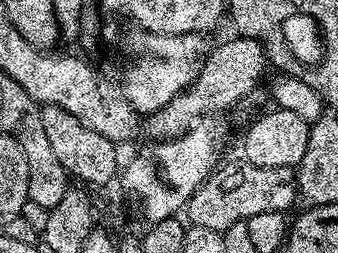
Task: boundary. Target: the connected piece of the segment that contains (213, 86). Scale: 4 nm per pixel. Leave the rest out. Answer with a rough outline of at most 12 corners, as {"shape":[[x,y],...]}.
{"shape":[[256,39],[209,50],[184,93],[145,118],[176,139],[255,89],[268,65]]}

